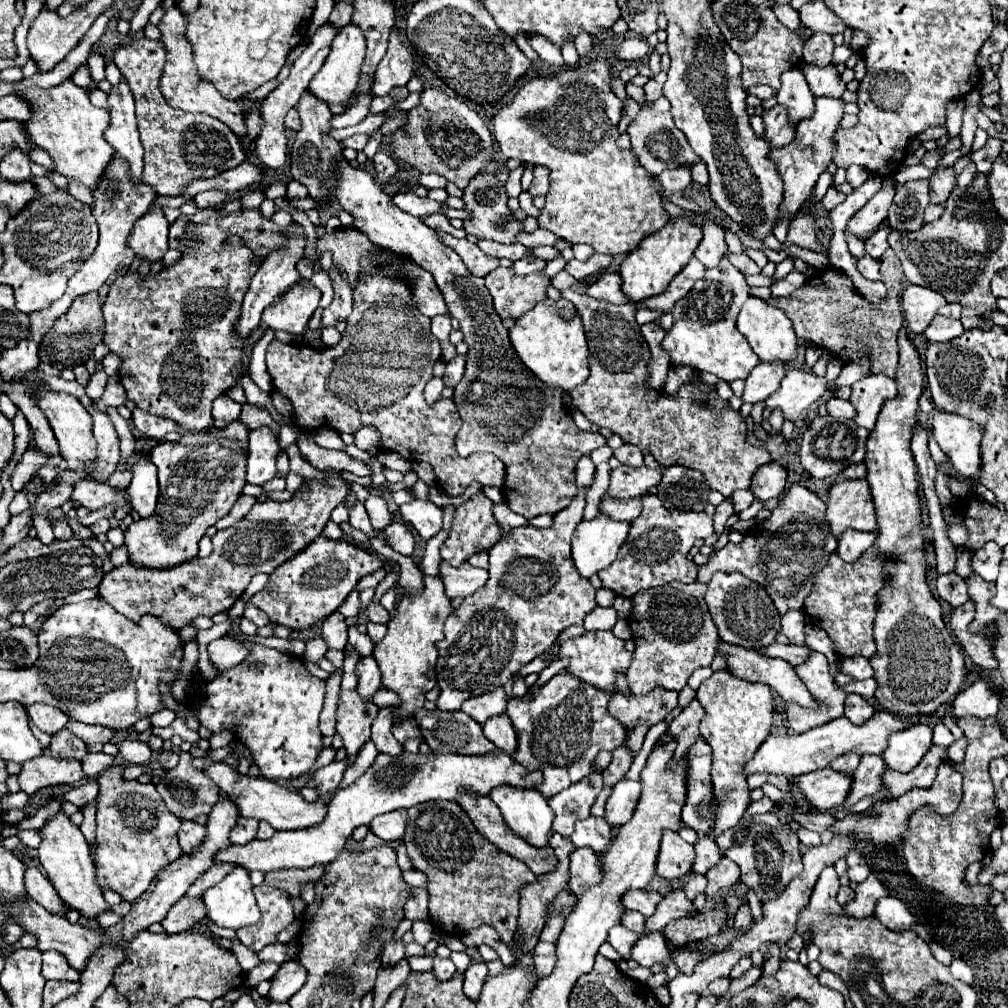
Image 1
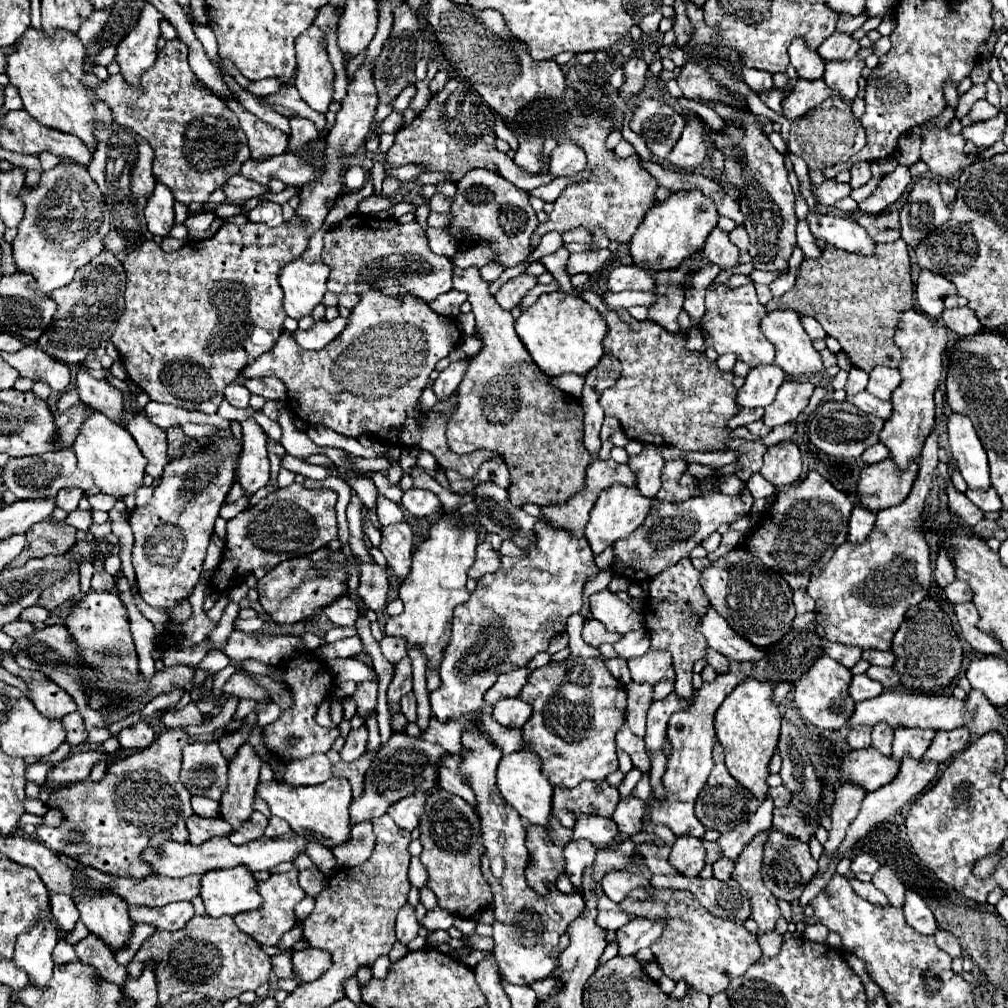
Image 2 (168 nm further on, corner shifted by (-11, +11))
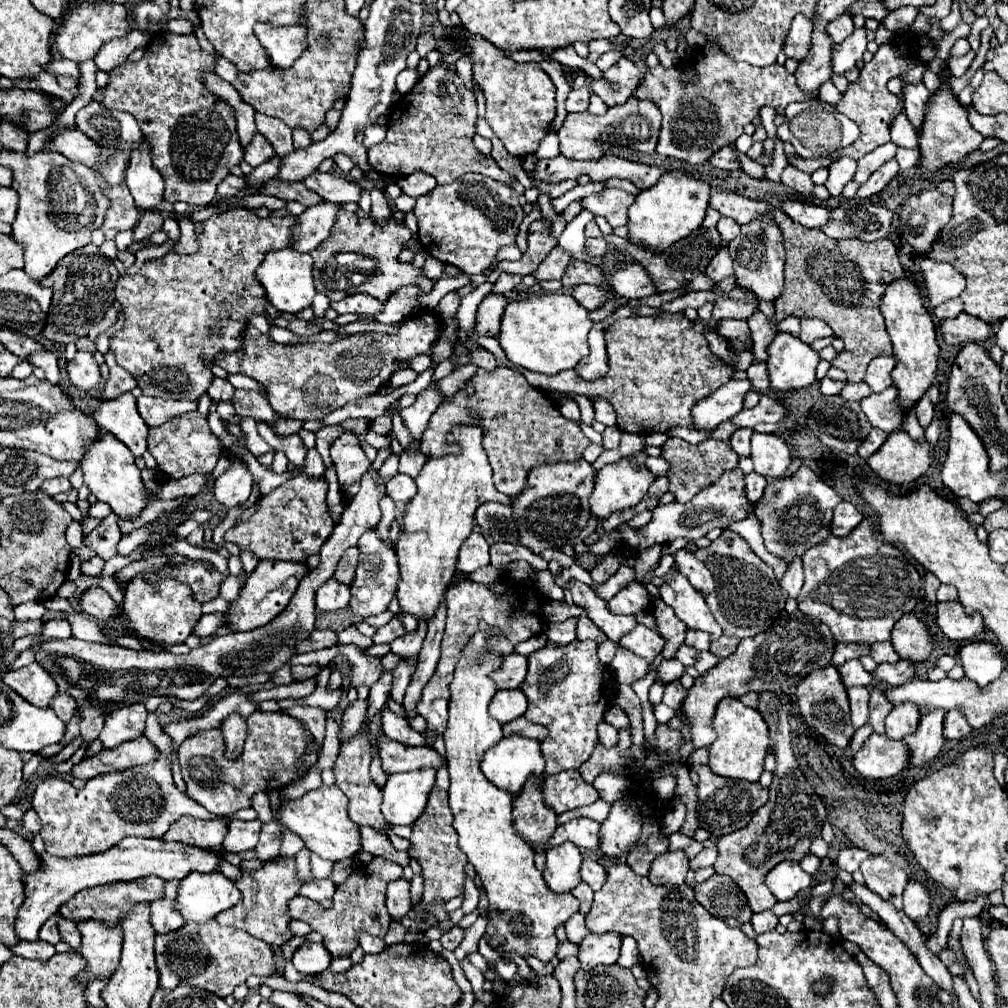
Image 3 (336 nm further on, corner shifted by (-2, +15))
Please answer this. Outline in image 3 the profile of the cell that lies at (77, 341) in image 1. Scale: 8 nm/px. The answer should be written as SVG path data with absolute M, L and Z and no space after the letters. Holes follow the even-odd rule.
M94 244L86 248L78 248L78 252L70 252L70 256L62 258L62 264L42 280L42 286L54 290L52 306L46 318L46 328L42 332L44 338L68 344L76 342L82 336L88 336L88 330L100 322L106 314L106 308L114 304L114 284L120 278L114 262L100 252Z

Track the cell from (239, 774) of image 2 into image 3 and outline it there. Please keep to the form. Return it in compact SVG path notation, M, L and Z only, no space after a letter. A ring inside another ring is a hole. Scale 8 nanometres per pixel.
M226 716L222 722L222 734L226 740L226 756L238 758L246 740L246 718L244 716Z

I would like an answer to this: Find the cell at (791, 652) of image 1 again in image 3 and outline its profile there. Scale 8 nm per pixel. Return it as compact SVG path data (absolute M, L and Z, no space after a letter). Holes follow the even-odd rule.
M836 644L836 650L834 650L834 664L840 666L852 658L860 658L864 654L870 652L870 646L866 644Z

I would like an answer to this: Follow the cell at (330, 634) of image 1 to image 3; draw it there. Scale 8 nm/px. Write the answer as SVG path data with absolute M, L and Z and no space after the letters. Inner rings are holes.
M330 578L316 590L316 606L320 610L340 610L350 602L350 586L340 584L336 578Z

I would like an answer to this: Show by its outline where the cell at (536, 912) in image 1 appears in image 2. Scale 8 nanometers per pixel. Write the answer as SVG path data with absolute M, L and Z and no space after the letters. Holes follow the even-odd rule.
M551 818L549 828L527 828L527 848L531 852L531 864L527 866L525 876L535 894L547 896L547 888L555 886L557 876L563 874L563 848L571 838L571 830L563 828L555 818Z

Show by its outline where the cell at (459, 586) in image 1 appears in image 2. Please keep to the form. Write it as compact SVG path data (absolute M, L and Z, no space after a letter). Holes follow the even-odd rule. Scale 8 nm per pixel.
M479 542L479 546L477 546L477 558L475 558L475 564L469 570L469 578L479 580L481 576L485 576L489 572L499 570L499 566L501 566L499 554L491 548L491 544Z

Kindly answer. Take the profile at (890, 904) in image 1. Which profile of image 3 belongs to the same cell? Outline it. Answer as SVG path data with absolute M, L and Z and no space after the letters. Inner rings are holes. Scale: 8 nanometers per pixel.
M910 880L906 884L904 908L902 910L914 922L920 922L920 920L924 920L928 916L928 912L930 912L930 894L928 894L928 890L920 882Z

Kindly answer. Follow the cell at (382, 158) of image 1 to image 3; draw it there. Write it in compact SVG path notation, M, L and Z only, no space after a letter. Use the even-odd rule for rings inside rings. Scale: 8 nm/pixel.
M372 188L372 190L370 190L370 196L372 196L370 218L372 218L378 226L382 226L382 224L386 224L386 220L390 220L392 210L390 210L390 206L388 206L388 202L386 202L386 198L384 198L384 194L382 194L380 188Z

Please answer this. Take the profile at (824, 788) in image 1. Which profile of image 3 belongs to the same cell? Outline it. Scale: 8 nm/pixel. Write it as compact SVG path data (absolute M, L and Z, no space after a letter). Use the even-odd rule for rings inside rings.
M872 734L856 752L852 764L864 778L892 778L910 764L910 748L904 740L890 740L886 734Z

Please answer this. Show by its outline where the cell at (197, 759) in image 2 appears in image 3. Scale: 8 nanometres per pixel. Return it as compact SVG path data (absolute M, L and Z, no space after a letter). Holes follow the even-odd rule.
M254 712L248 716L247 738L238 760L228 760L224 756L226 744L220 728L198 732L184 740L178 748L180 768L186 782L186 794L204 806L208 812L216 816L232 816L240 808L250 806L250 798L256 792L268 792L268 790L282 790L294 780L308 774L310 766L302 760L302 756L308 752L312 736L308 728L288 716L286 712ZM204 770L210 770L210 776L216 776L216 782L208 782L208 774Z

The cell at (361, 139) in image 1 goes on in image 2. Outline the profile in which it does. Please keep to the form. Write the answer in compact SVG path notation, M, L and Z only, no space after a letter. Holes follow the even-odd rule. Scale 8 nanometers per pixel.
M391 112L385 120L375 124L375 134L383 134L383 132L397 132L397 128L401 128L403 116L399 112Z

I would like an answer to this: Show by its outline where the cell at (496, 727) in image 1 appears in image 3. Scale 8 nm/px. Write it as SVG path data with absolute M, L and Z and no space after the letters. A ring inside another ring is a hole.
M520 688L514 690L498 690L490 702L490 714L500 722L512 722L514 718L524 716L528 708L528 700Z

